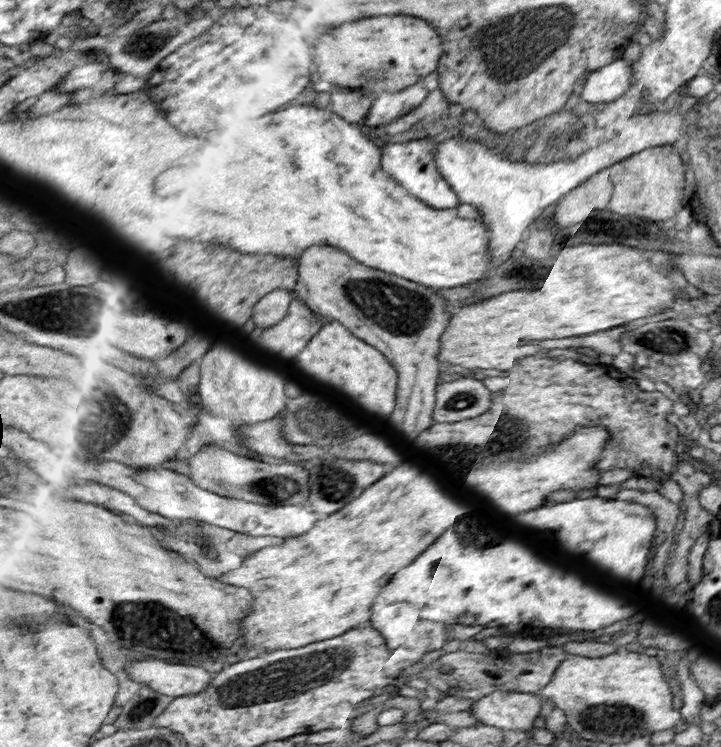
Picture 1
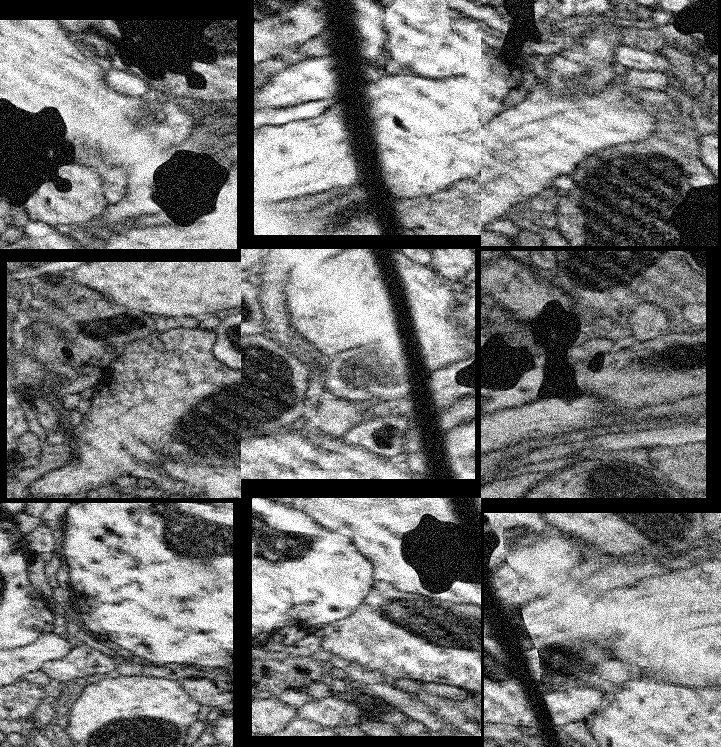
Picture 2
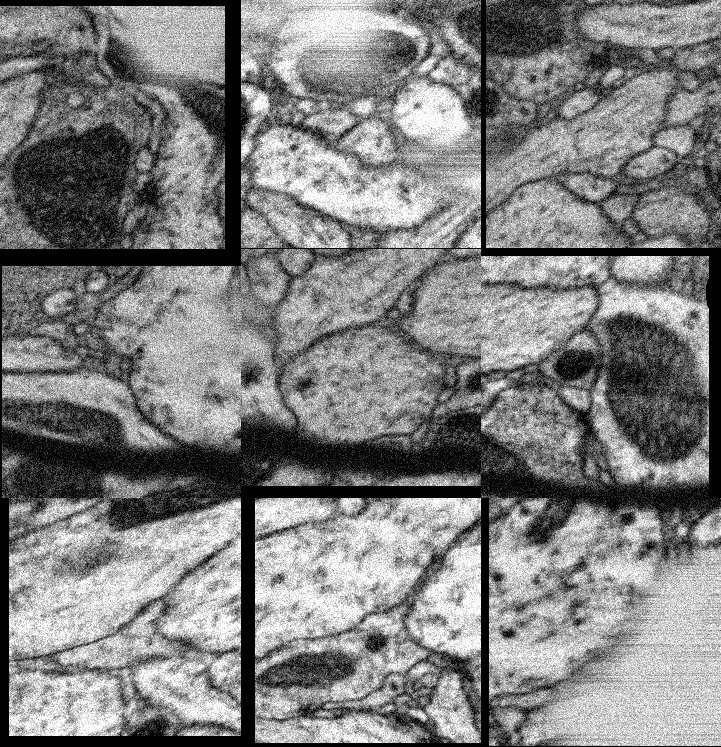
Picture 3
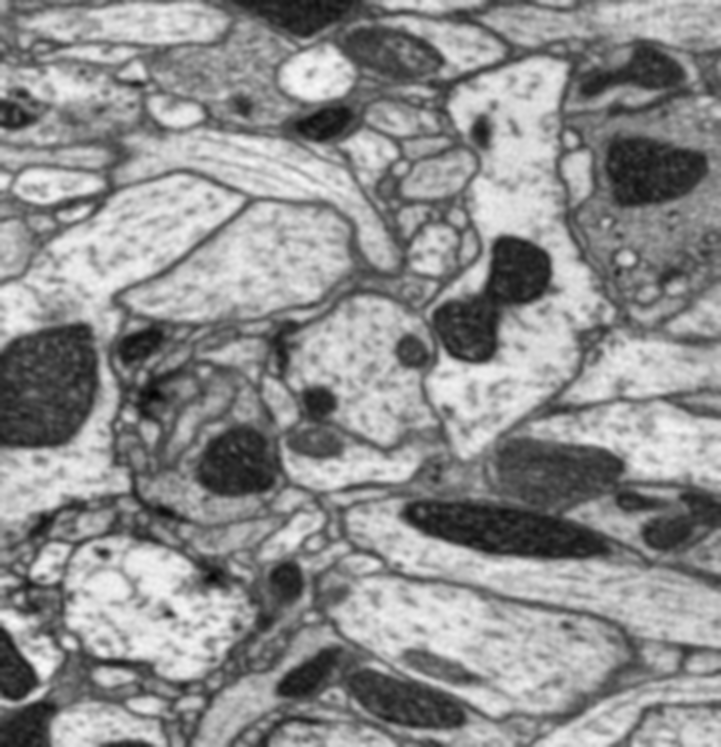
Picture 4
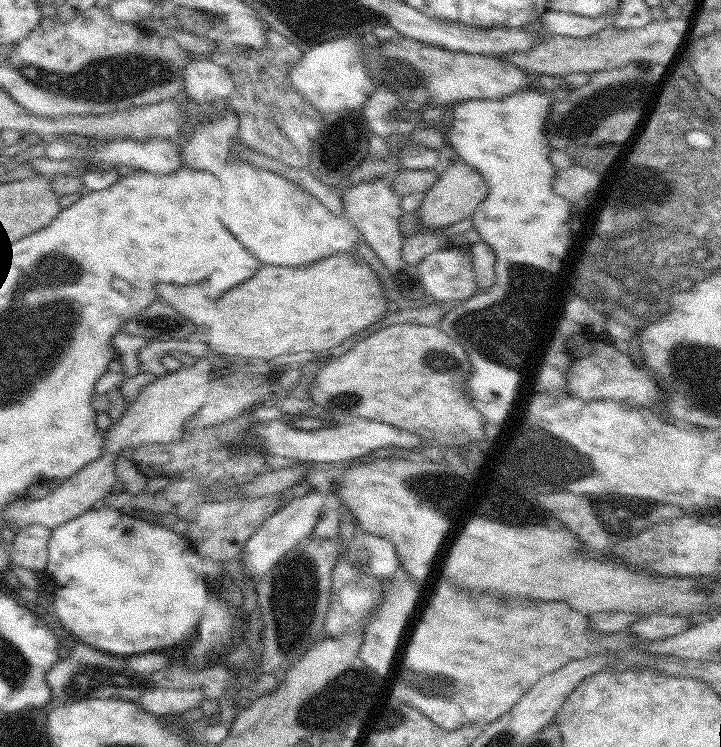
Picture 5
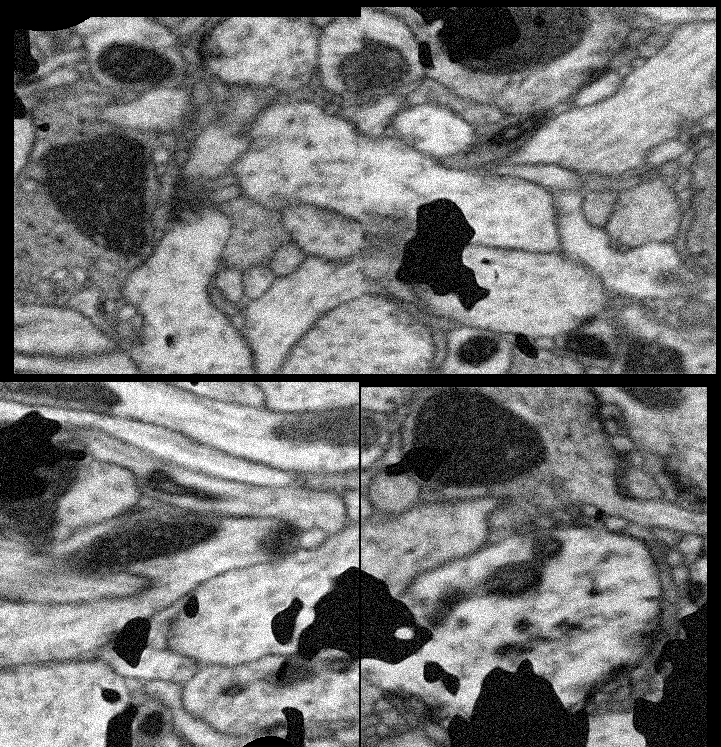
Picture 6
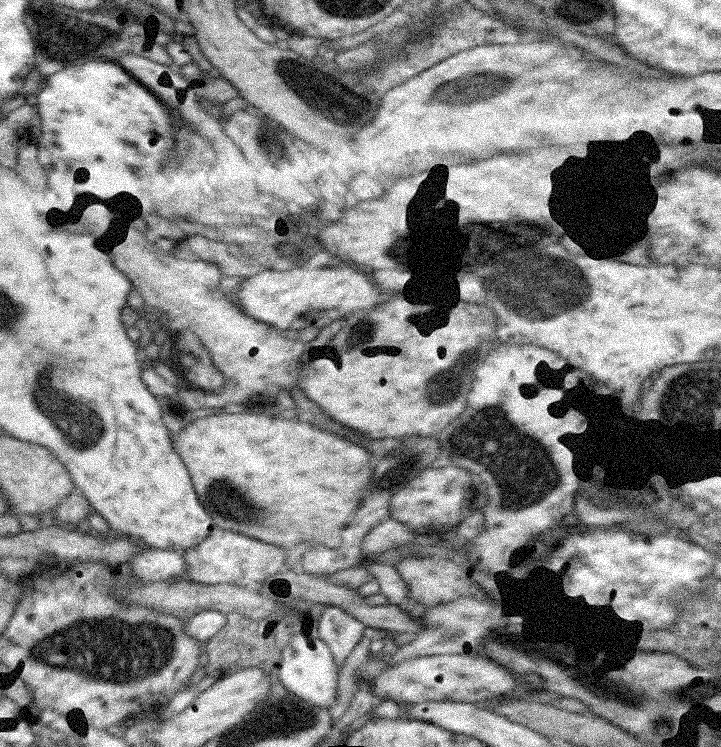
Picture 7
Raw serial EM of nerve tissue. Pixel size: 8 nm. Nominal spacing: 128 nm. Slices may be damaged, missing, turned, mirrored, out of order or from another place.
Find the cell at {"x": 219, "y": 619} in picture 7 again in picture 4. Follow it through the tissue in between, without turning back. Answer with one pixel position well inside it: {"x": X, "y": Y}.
{"x": 170, "y": 112}

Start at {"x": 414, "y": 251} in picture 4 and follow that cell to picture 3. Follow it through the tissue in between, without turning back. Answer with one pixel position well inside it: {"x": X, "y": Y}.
{"x": 268, "y": 281}

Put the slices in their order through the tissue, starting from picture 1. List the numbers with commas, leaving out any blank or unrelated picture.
1, 2, 6, 3, 4, 5, 7

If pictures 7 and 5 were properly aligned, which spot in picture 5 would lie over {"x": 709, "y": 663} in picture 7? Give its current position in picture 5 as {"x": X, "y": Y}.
{"x": 658, "y": 120}

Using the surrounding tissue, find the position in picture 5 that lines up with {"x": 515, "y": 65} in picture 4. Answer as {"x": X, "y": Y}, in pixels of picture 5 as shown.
{"x": 511, "y": 91}

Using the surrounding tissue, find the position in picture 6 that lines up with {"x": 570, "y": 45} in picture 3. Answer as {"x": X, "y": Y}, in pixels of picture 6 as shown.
{"x": 572, "y": 41}

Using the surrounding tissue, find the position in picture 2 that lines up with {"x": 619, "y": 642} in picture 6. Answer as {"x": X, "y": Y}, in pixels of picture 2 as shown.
{"x": 102, "y": 606}

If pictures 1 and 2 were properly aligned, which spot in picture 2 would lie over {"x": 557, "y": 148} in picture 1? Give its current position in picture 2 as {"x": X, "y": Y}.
{"x": 161, "y": 127}

